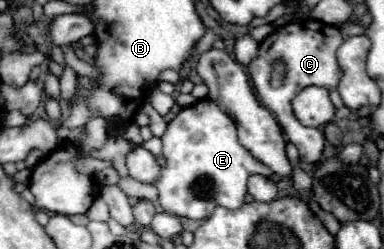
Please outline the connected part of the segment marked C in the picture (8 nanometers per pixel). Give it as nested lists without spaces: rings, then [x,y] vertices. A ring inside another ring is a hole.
[[[307,18],[307,20],[295,20],[289,22],[281,28],[277,28],[273,34],[269,34],[261,44],[259,44],[259,54],[257,58],[249,64],[249,74],[253,80],[253,86],[261,98],[261,102],[275,112],[285,138],[297,146],[299,156],[303,162],[309,164],[317,164],[323,156],[323,146],[325,146],[325,136],[323,132],[319,132],[317,128],[309,128],[303,126],[291,110],[291,100],[297,92],[301,92],[307,86],[316,85],[332,90],[337,88],[337,80],[341,76],[341,70],[337,68],[337,60],[335,60],[335,52],[337,48],[343,44],[343,34],[339,32],[337,26],[329,26],[323,24],[319,20]],[[277,64],[281,64],[283,68],[287,68],[287,74],[283,74],[283,82],[281,86],[273,88],[271,86],[271,74],[277,68]]]

